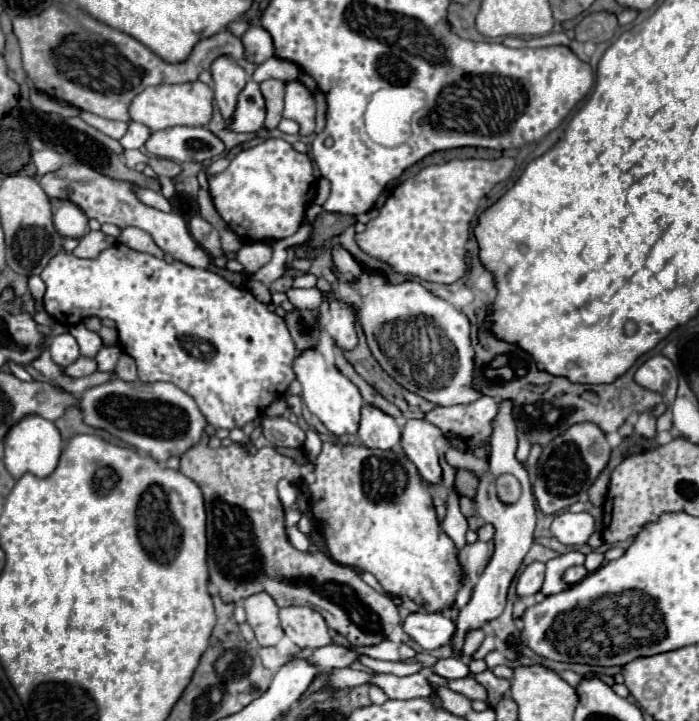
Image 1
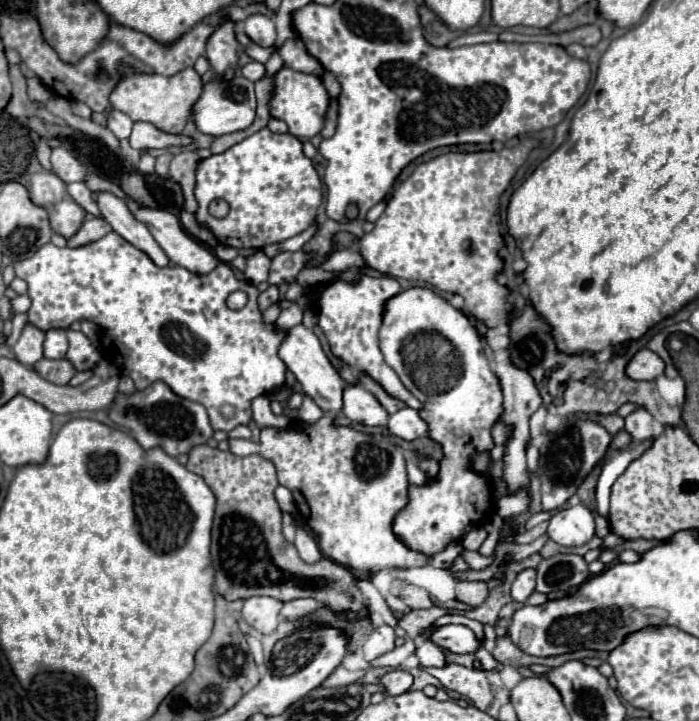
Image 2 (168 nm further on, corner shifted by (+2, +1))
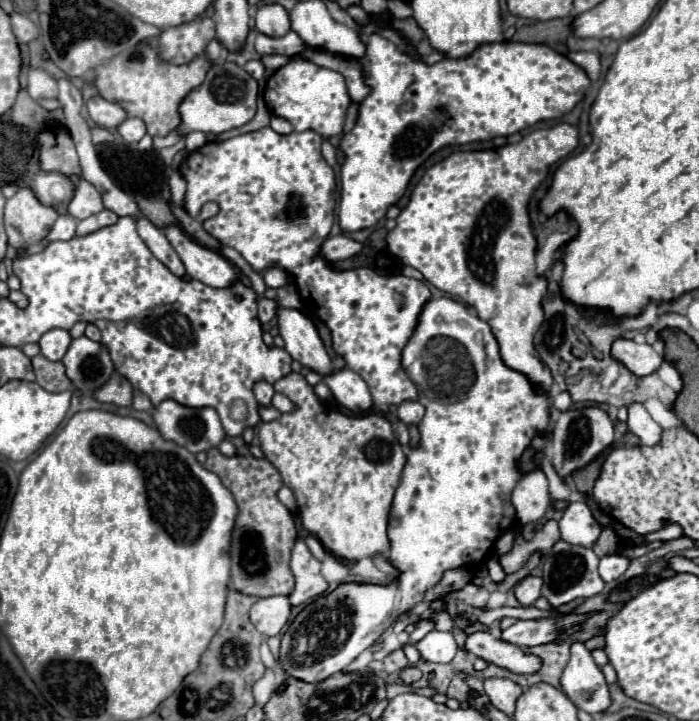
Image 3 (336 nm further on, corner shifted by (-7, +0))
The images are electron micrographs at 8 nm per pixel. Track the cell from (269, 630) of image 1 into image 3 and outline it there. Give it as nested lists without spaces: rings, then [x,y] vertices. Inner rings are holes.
[[[265,597],[251,607],[251,623],[263,635],[279,635],[283,625],[289,621],[289,599],[287,597]]]

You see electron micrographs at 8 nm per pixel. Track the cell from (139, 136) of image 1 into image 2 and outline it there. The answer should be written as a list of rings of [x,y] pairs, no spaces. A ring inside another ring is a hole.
[[[110,110],[108,112],[108,120],[106,120],[106,126],[112,130],[112,134],[116,136],[116,138],[128,138],[130,136],[130,132],[132,132],[132,120],[126,116],[126,114],[122,114],[122,112],[118,112],[118,110]]]

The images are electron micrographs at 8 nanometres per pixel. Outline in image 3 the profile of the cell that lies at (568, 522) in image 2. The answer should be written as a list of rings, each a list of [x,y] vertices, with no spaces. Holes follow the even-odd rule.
[[[571,503],[559,521],[559,529],[563,541],[581,547],[591,547],[601,533],[601,525],[585,503]]]

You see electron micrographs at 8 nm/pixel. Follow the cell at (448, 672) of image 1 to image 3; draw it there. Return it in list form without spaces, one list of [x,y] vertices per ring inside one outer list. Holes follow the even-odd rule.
[[[431,631],[417,643],[417,651],[421,653],[421,657],[433,663],[449,663],[455,657],[457,649],[459,647],[453,635],[441,631]]]

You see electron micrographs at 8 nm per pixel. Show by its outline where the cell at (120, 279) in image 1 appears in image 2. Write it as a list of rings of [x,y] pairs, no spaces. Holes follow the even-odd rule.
[[[110,232],[110,234],[102,236],[100,240],[90,242],[90,244],[86,244],[86,246],[78,246],[78,248],[68,248],[68,246],[58,248],[58,246],[54,246],[52,242],[48,242],[48,244],[42,246],[34,256],[30,256],[30,258],[26,258],[26,260],[22,260],[22,262],[16,262],[16,264],[14,264],[14,272],[16,272],[18,278],[22,278],[22,280],[28,284],[28,296],[30,296],[30,300],[32,300],[32,306],[30,306],[30,310],[28,310],[28,324],[32,324],[32,326],[36,326],[36,328],[40,328],[40,330],[44,330],[44,332],[50,330],[50,328],[68,328],[72,322],[84,322],[84,320],[90,320],[90,322],[98,324],[100,330],[102,330],[102,350],[104,350],[104,358],[108,358],[114,366],[118,366],[118,370],[120,370],[122,376],[130,376],[130,378],[134,380],[134,384],[136,384],[136,390],[146,390],[150,384],[162,380],[174,394],[178,394],[178,396],[182,396],[182,398],[188,398],[188,400],[192,400],[192,402],[202,404],[202,406],[208,410],[208,416],[210,416],[210,422],[212,422],[212,428],[214,428],[214,430],[226,430],[226,432],[230,432],[232,428],[236,428],[236,426],[240,426],[240,424],[248,424],[248,422],[252,420],[252,408],[250,408],[252,400],[254,400],[256,396],[270,394],[276,386],[282,386],[282,384],[284,384],[286,364],[284,364],[284,362],[280,360],[280,356],[278,356],[278,346],[280,346],[282,340],[284,340],[284,332],[276,332],[276,330],[274,330],[274,324],[264,324],[264,322],[262,322],[262,314],[260,314],[258,302],[256,302],[256,298],[258,298],[258,288],[256,288],[254,284],[246,282],[246,280],[238,280],[238,278],[234,276],[232,268],[230,268],[228,264],[224,264],[224,262],[220,262],[220,264],[218,264],[210,274],[206,274],[206,276],[192,274],[192,272],[188,272],[186,268],[180,268],[180,266],[166,266],[166,268],[160,268],[160,266],[156,266],[142,250],[138,250],[136,246],[132,246],[130,242],[126,242],[120,234]],[[234,290],[244,290],[244,292],[248,294],[248,304],[246,304],[242,310],[230,310],[230,308],[226,306],[226,298],[228,298],[228,294],[234,292]],[[222,404],[232,404],[232,406],[236,406],[236,416],[230,418],[230,420],[222,418],[222,414],[220,414],[220,406],[222,406]]]

